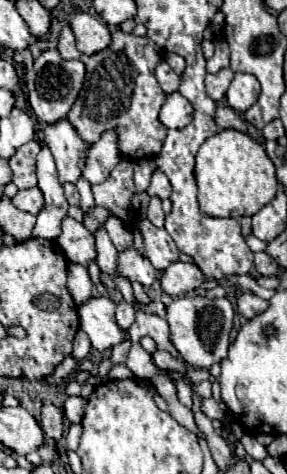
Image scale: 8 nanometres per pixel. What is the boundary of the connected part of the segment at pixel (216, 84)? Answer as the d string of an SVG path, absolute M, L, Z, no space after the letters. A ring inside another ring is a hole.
M222 68L222 70L216 72L216 74L206 74L206 80L204 80L204 84L206 84L206 94L208 94L214 102L222 100L224 94L226 94L226 90L228 90L228 86L230 86L230 82L232 82L232 76L234 76L234 72L232 72L230 68Z

